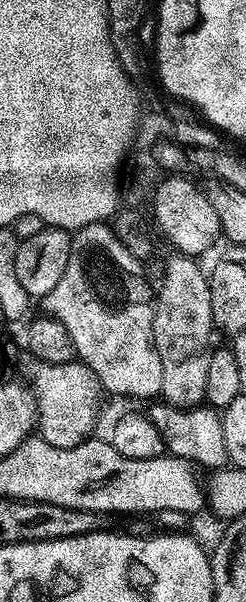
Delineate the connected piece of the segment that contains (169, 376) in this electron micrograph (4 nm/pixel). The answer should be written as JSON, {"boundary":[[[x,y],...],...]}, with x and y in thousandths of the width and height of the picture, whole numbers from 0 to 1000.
{"boundary":[[[707,427],[691,439],[675,444],[675,465],[659,470],[659,478],[638,478],[634,483],[634,508],[626,513],[626,532],[618,533],[618,553],[626,555],[626,578],[650,593],[650,640],[659,641],[650,656],[654,661],[675,661],[671,666],[687,674],[728,679],[785,679],[825,668],[837,661],[837,641],[846,640],[846,605],[862,600],[862,568],[854,561],[878,556],[878,545],[870,542],[870,528],[862,527],[862,487],[854,485],[854,467],[833,449],[817,450],[801,444],[793,432],[772,427]]]}

